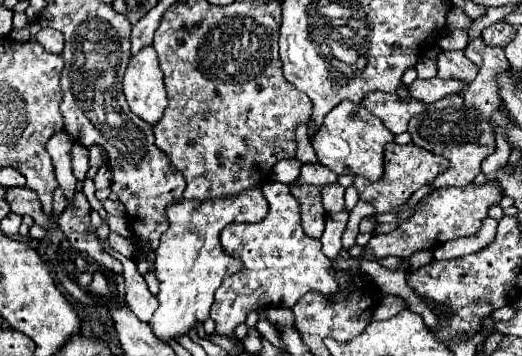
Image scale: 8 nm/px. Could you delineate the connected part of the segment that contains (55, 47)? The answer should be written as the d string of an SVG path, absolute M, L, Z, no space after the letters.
M41 29L35 39L49 51L49 53L61 53L63 51L63 35L57 29Z

